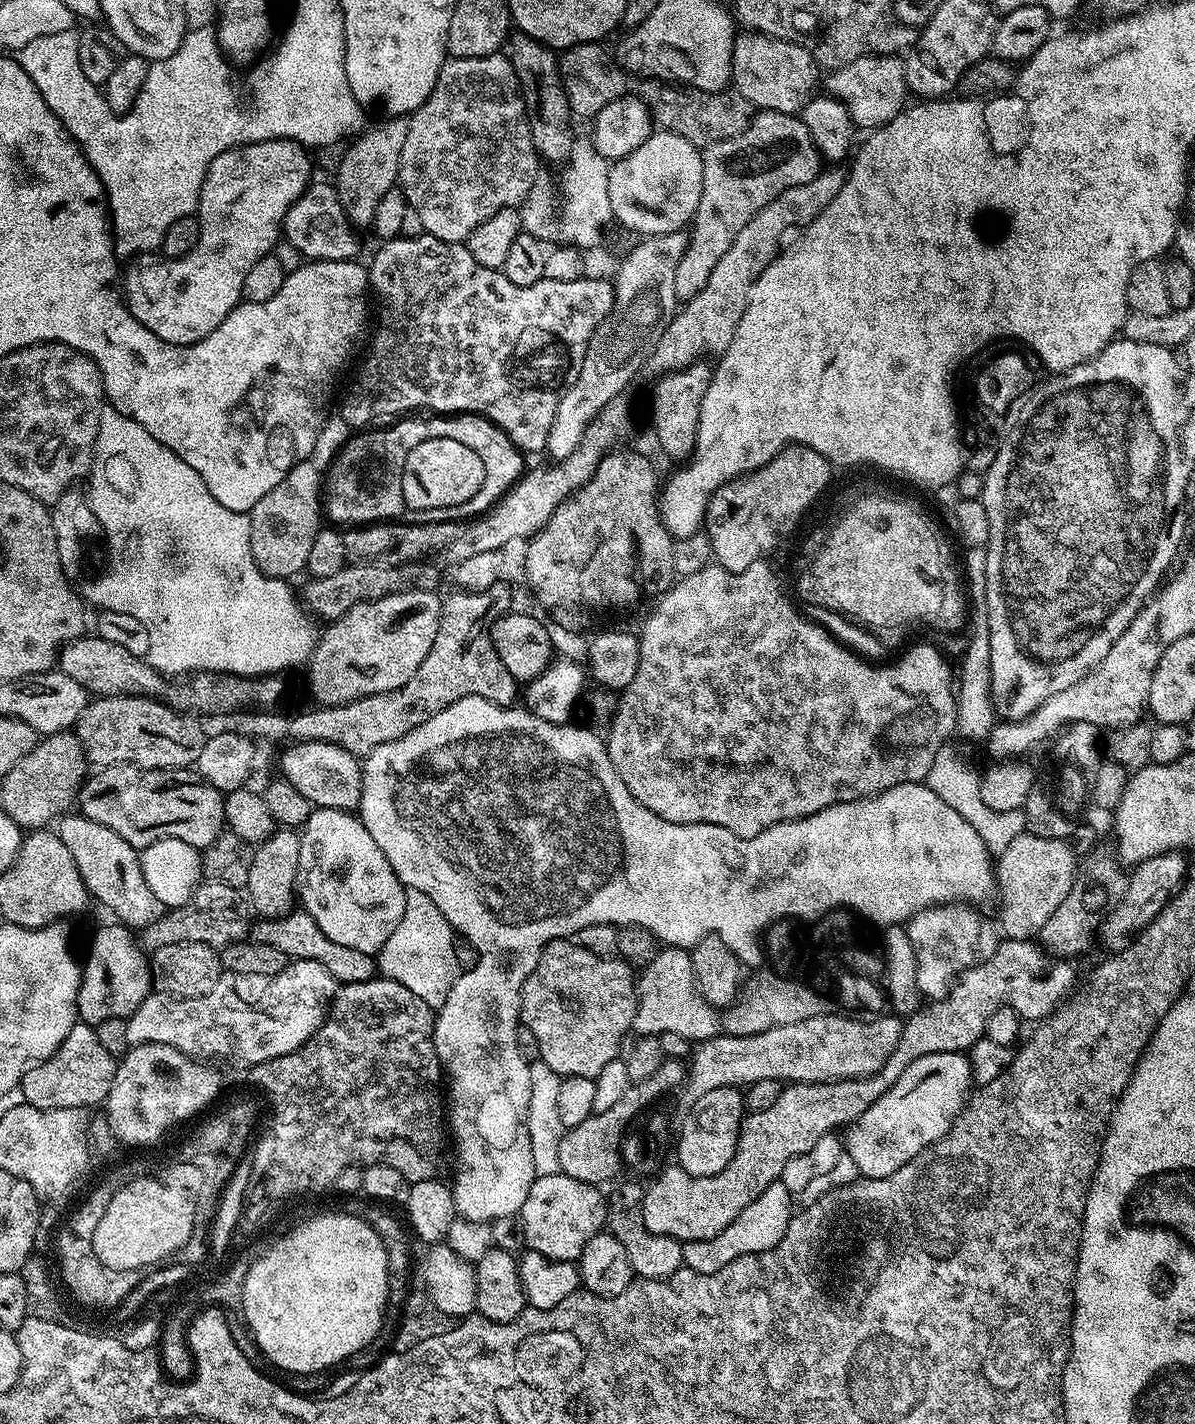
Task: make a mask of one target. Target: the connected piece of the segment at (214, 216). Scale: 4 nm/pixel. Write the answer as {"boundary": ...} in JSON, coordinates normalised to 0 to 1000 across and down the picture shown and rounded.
{"boundary":[[[220,98],[215,101],[201,101],[182,108],[182,111],[176,114],[176,119],[167,134],[167,166],[162,176],[148,183],[127,183],[131,181],[118,178],[108,185],[110,186],[107,192],[105,194],[103,192],[102,205],[107,217],[112,223],[115,223],[115,226],[119,226],[119,229],[122,229],[122,232],[132,235],[132,237],[143,242],[165,242],[197,217],[198,213],[202,213],[203,197],[209,187],[230,175],[228,173],[231,168],[235,168],[238,154],[243,145],[258,133],[262,126],[261,112],[257,109],[260,110],[244,98]]]}

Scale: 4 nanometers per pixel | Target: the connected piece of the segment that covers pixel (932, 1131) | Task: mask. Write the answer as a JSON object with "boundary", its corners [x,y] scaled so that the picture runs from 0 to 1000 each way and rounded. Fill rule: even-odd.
{"boundary":[[[789,739],[775,740],[762,746],[762,749],[755,751],[751,760],[748,760],[725,782],[719,784],[715,789],[709,790],[705,803],[708,811],[715,813],[721,827],[731,829],[748,824],[748,822],[758,819],[762,813],[796,794],[814,763],[813,747],[810,743],[806,739]]]}

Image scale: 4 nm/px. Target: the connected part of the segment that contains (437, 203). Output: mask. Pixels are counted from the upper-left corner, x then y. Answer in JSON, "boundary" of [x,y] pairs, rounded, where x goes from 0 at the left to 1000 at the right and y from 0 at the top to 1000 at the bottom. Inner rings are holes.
{"boundary":[[[420,39],[404,39],[403,41],[387,41],[380,39],[372,41],[372,46],[368,48],[367,58],[363,63],[350,74],[348,78],[341,82],[341,91],[340,91],[340,98],[336,100],[336,107],[335,108],[335,119],[333,131],[341,140],[341,145],[353,153],[353,159],[357,165],[367,169],[377,169],[379,170],[391,169],[392,164],[398,161],[410,150],[417,150],[417,147],[421,146],[434,147],[439,143],[438,140],[445,135],[445,131],[449,129],[449,115],[450,110],[449,103],[444,97],[444,88],[442,88],[442,79],[438,77],[438,67],[435,65],[435,58],[430,52],[430,46],[427,46],[425,41]]]}

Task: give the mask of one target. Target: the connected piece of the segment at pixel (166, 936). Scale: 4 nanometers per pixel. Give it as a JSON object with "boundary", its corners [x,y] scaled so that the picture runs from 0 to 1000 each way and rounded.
{"boundary":[[[177,619],[169,619],[153,636],[135,641],[132,645],[121,651],[117,656],[118,664],[126,669],[133,664],[142,664],[147,662],[169,662],[179,666],[186,667],[203,659],[209,652],[209,640],[203,627],[196,623],[187,622]]]}

